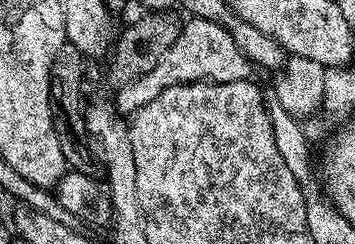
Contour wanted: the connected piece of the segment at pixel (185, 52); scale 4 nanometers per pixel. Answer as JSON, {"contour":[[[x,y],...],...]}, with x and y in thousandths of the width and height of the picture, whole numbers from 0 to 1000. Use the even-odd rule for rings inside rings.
{"contour":[[[532,74],[510,107],[490,184],[470,201],[456,242],[434,283],[386,328],[366,332],[349,361],[330,369],[321,398],[321,434],[341,471],[369,480],[400,430],[423,430],[456,365],[487,357],[504,340],[561,340],[594,332],[603,340],[645,340],[701,320],[715,291],[715,262],[687,225],[682,201],[659,168],[659,152],[623,94],[580,78]]]}

